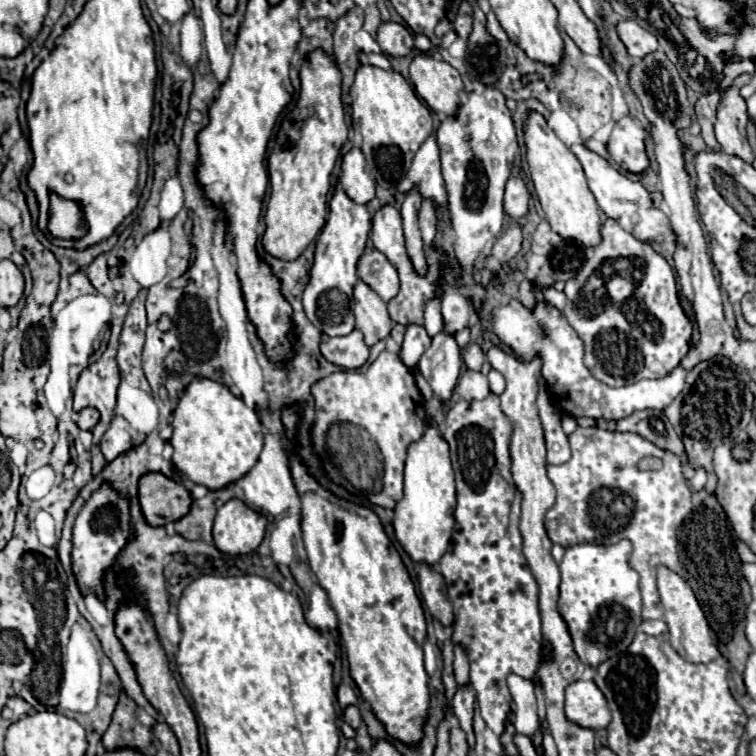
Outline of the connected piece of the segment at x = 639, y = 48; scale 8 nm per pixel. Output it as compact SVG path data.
M620 20L616 30L632 58L644 58L644 54L650 54L658 48L658 40L632 20Z

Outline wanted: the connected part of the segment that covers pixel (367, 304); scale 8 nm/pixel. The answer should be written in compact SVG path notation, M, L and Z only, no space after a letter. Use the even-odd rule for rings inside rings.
M358 282L354 290L354 316L356 316L356 328L364 334L368 346L374 346L378 340L390 336L392 320L388 316L386 304L364 282Z

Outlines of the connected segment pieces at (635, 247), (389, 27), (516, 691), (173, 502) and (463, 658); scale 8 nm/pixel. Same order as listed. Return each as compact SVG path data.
M606 220L604 226L602 226L602 242L600 246L592 248L592 256L586 260L584 268L572 278L566 282L564 286L564 294L568 298L566 302L566 308L564 308L564 318L568 320L568 324L576 330L576 334L582 338L584 342L584 364L586 368L592 372L594 378L598 378L600 382L608 384L608 386L628 386L628 384L634 384L642 378L660 378L660 376L666 376L674 366L680 364L680 360L688 354L688 348L690 348L690 338L692 338L692 320L690 316L684 312L682 304L680 304L680 298L678 298L678 288L676 288L676 278L674 278L674 272L670 268L670 264L666 262L664 256L660 256L650 244L644 244L636 238L632 238L628 232L624 232L614 220Z
M382 22L376 42L386 56L408 56L412 52L414 38L406 26L396 22Z
M516 674L508 676L508 688L512 692L514 704L516 704L516 718L514 718L514 726L520 734L528 736L530 740L534 740L540 720L536 714L536 694L534 694L534 684L526 678L520 678Z
M148 472L144 478L140 478L138 500L150 526L154 526L154 516L162 516L172 522L180 520L184 514L188 514L192 504L192 498L184 486L158 472Z
M454 644L454 678L456 682L462 686L462 684L468 684L468 656L466 656L466 650L464 646L460 644Z

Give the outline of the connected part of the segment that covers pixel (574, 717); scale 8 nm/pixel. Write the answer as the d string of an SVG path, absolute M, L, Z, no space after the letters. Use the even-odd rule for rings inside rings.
M576 680L566 688L564 712L570 722L592 730L602 730L612 720L606 698L592 680Z

